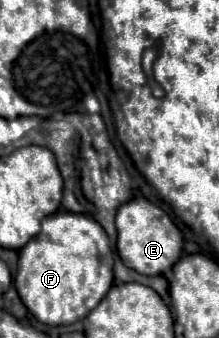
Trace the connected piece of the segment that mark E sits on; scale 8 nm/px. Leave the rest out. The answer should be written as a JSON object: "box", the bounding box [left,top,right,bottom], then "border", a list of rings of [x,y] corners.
{"box":[116,197,182,275],"border":[[[138,197],[124,203],[116,215],[116,229],[118,229],[118,253],[126,267],[142,273],[142,275],[164,275],[174,267],[174,263],[182,255],[182,233],[172,223],[168,213],[160,207],[152,205],[148,199]]]}

